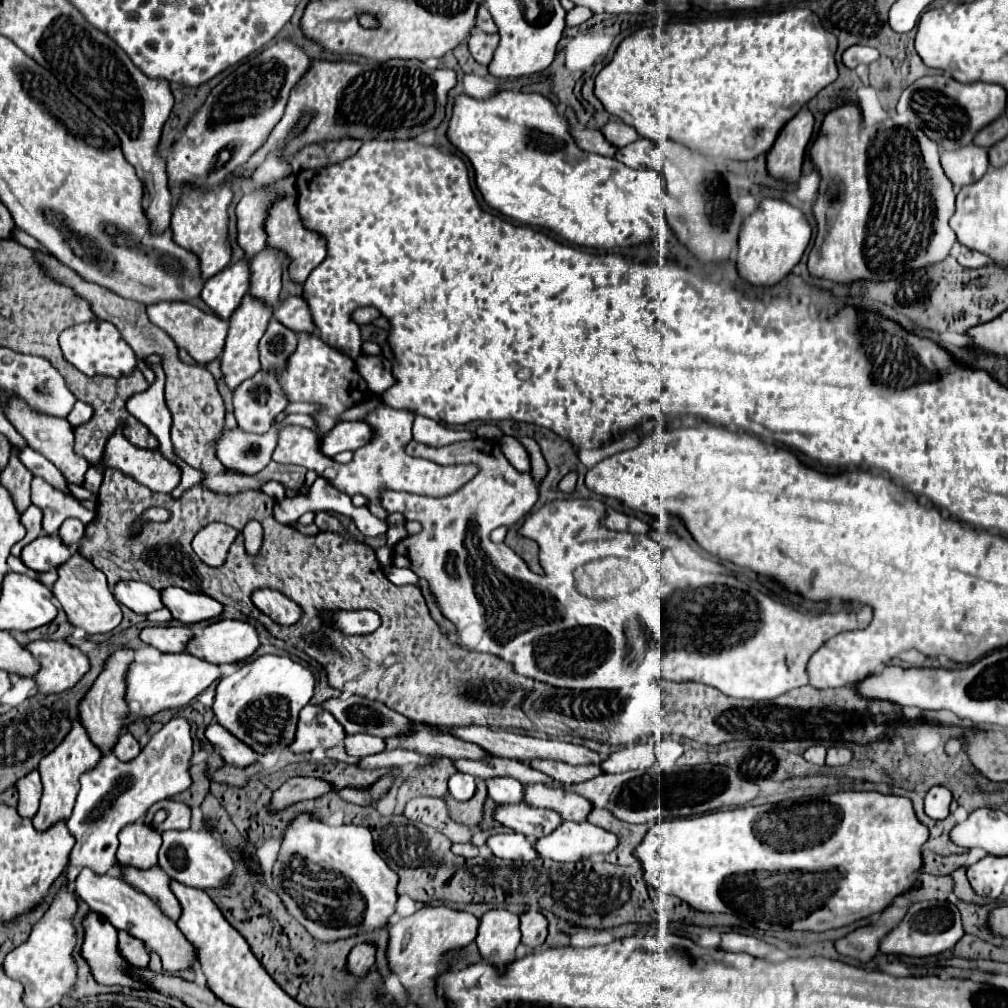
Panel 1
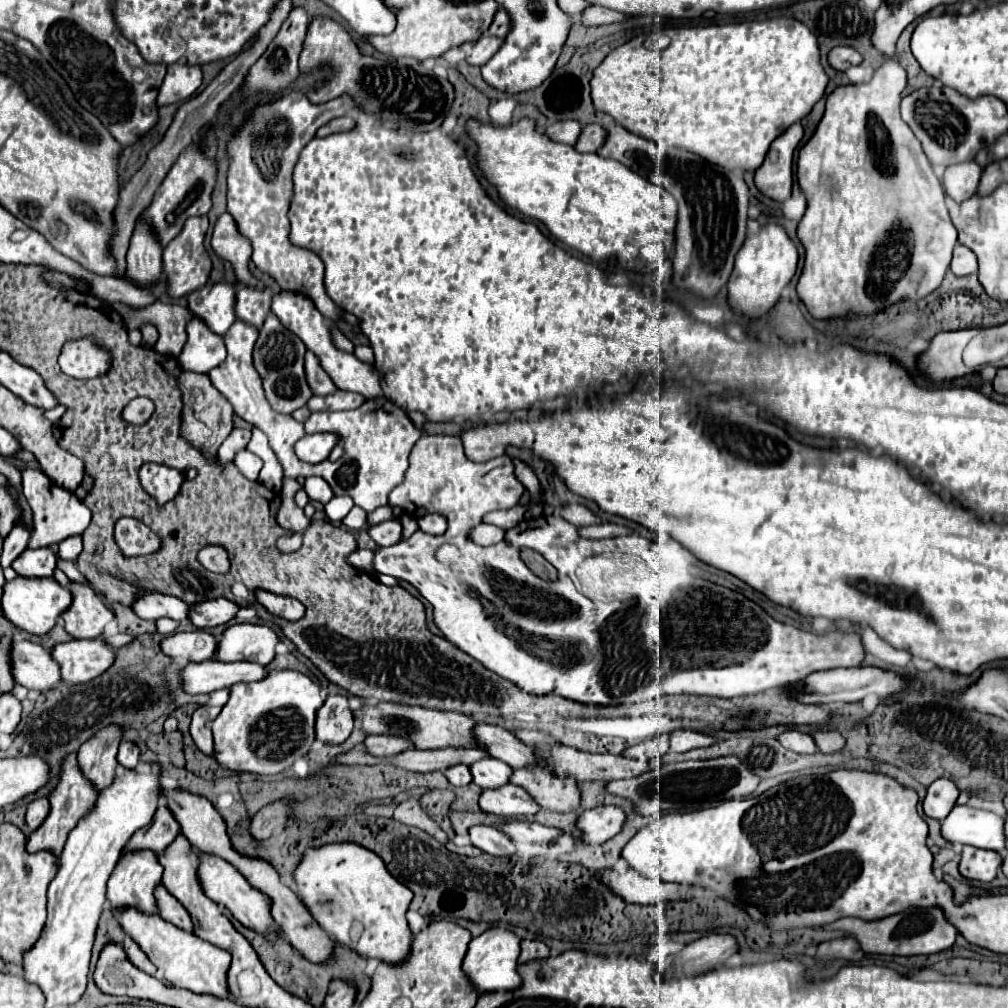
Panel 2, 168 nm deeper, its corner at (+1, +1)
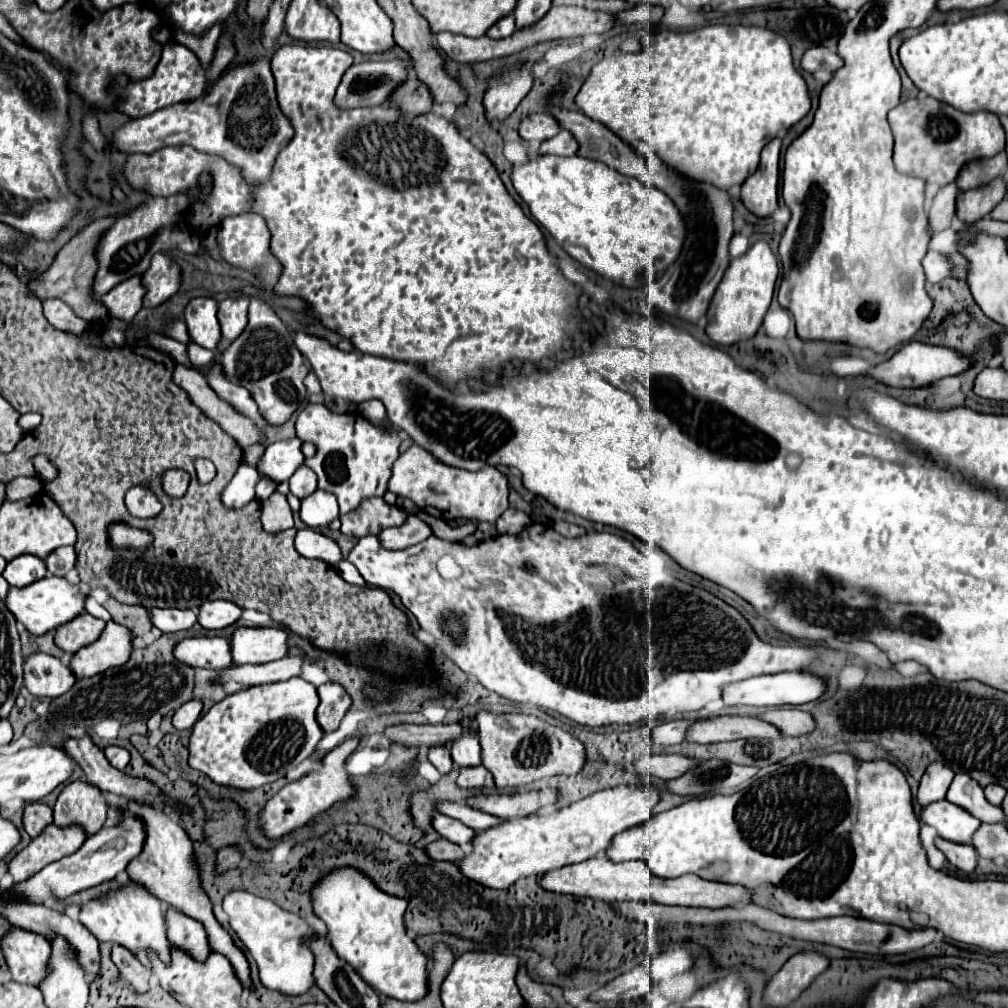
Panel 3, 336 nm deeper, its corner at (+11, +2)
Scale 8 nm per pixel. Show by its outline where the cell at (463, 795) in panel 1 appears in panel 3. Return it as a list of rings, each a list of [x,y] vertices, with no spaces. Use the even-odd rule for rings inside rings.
[[[434,746],[434,748],[430,748],[428,760],[436,766],[436,770],[440,774],[448,774],[452,770],[452,766],[454,766],[452,764],[452,756],[450,756],[450,752],[448,752],[446,746]]]

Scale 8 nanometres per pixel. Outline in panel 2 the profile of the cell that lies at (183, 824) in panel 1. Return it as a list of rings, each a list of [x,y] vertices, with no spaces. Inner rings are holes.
[[[160,803],[154,813],[154,821],[146,829],[134,833],[134,837],[126,843],[124,851],[132,853],[132,851],[150,849],[158,855],[174,841],[178,833],[180,833],[178,823],[174,821],[174,817],[170,817],[170,809],[166,809],[166,805]]]

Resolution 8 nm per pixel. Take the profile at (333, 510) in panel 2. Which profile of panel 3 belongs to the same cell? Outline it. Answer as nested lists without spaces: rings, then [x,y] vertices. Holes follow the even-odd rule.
[[[316,490],[312,496],[302,500],[300,518],[304,524],[308,524],[312,528],[328,526],[334,518],[338,518],[336,496],[330,492],[324,492],[324,490]]]

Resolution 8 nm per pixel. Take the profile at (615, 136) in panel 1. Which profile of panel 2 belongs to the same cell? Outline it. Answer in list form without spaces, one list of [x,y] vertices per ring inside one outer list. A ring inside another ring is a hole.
[[[594,123],[594,125],[584,125],[582,133],[574,145],[574,149],[578,153],[596,153],[602,147],[602,141],[606,137],[606,131],[602,125]]]

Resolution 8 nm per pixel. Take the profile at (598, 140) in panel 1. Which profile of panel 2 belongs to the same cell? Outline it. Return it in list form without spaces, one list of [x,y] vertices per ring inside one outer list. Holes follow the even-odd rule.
[[[566,119],[566,121],[556,121],[554,125],[548,125],[544,131],[552,141],[556,143],[566,143],[566,145],[574,145],[574,141],[578,139],[580,133],[580,123]]]

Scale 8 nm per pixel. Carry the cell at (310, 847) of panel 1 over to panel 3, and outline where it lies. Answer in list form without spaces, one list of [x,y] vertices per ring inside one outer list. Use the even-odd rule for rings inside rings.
[[[334,868],[314,882],[310,890],[314,914],[324,920],[334,952],[346,960],[382,996],[414,1002],[428,992],[428,958],[406,936],[406,900],[380,892],[358,868]]]

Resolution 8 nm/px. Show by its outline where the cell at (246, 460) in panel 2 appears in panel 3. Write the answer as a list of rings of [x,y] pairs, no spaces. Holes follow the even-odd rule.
[[[240,464],[238,472],[234,474],[232,482],[226,486],[224,494],[222,494],[222,502],[230,508],[242,508],[244,504],[248,504],[250,500],[256,498],[254,488],[258,484],[260,476],[256,472],[256,468],[248,466],[248,464]]]

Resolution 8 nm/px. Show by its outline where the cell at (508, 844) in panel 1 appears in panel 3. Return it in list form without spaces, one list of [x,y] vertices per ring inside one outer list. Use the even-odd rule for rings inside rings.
[[[436,816],[432,820],[434,828],[442,834],[442,838],[454,842],[454,844],[470,844],[472,842],[472,836],[476,836],[476,832],[472,832],[472,828],[460,824],[458,820],[452,820],[450,816]]]

